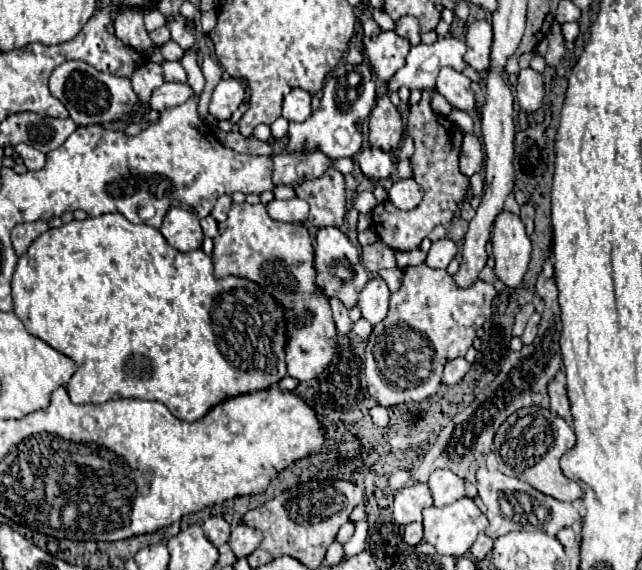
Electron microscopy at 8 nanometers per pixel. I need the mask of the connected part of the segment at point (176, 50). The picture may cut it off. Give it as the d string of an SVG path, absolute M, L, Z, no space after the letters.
M166 42L162 44L162 56L164 60L180 60L180 52L184 52L176 42Z

